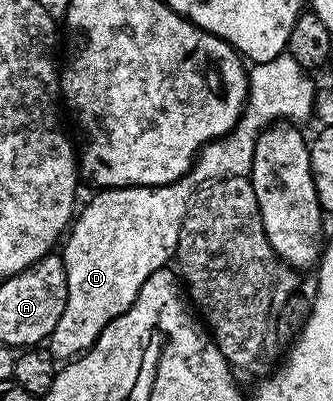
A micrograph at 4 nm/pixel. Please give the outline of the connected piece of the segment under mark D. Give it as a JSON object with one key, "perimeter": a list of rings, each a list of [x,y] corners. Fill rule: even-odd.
{"perimeter":[[[288,53],[271,61],[253,63],[247,74],[249,95],[237,126],[222,139],[206,143],[197,152],[188,175],[162,187],[101,189],[85,208],[80,208],[64,240],[67,305],[63,317],[59,317],[59,325],[55,325],[47,340],[47,348],[55,360],[69,361],[88,351],[105,326],[135,301],[143,281],[176,256],[185,210],[198,187],[227,175],[248,176],[253,170],[255,141],[266,127],[272,127],[275,121],[301,121],[297,119],[314,114],[313,83],[307,71]]]}

